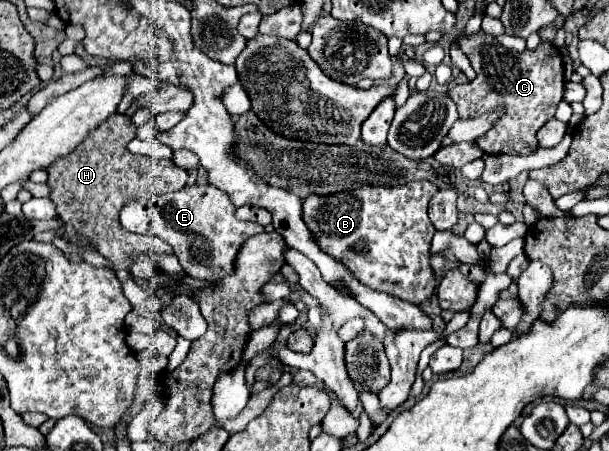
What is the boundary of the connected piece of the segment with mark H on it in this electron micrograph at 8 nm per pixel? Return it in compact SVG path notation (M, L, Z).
M113 114L103 126L99 126L67 160L53 164L49 172L49 188L51 200L57 206L57 216L63 222L59 232L41 232L35 234L37 242L51 242L55 236L63 240L75 236L89 236L99 254L103 254L115 268L127 268L131 264L129 256L143 252L167 252L173 254L163 240L153 236L139 236L123 232L119 224L119 212L125 204L135 199L148 199L154 194L176 192L187 184L187 170L171 164L171 160L157 160L149 156L135 156L127 152L127 142L135 138L137 128L131 124L127 116Z

